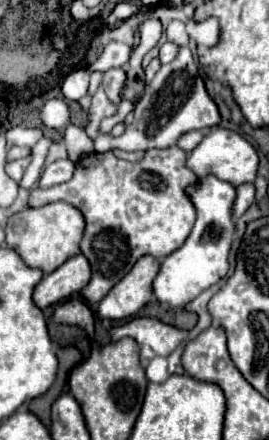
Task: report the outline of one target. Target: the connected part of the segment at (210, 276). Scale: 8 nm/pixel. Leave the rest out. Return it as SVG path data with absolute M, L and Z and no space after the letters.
M204 176L200 178L198 186L188 188L188 194L198 212L196 224L184 246L180 246L176 252L162 260L160 272L152 284L152 292L158 302L166 302L170 306L186 306L200 292L220 282L228 274L228 252L234 236L232 204L236 188L228 182L218 180L216 176Z

